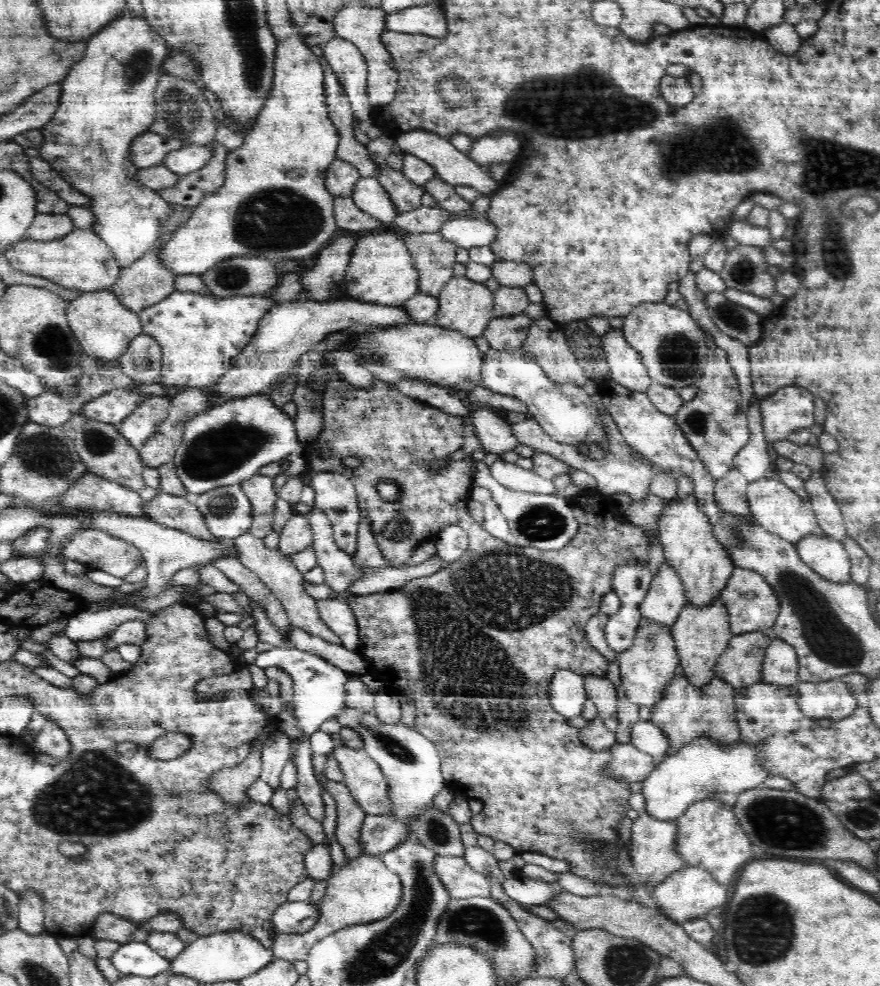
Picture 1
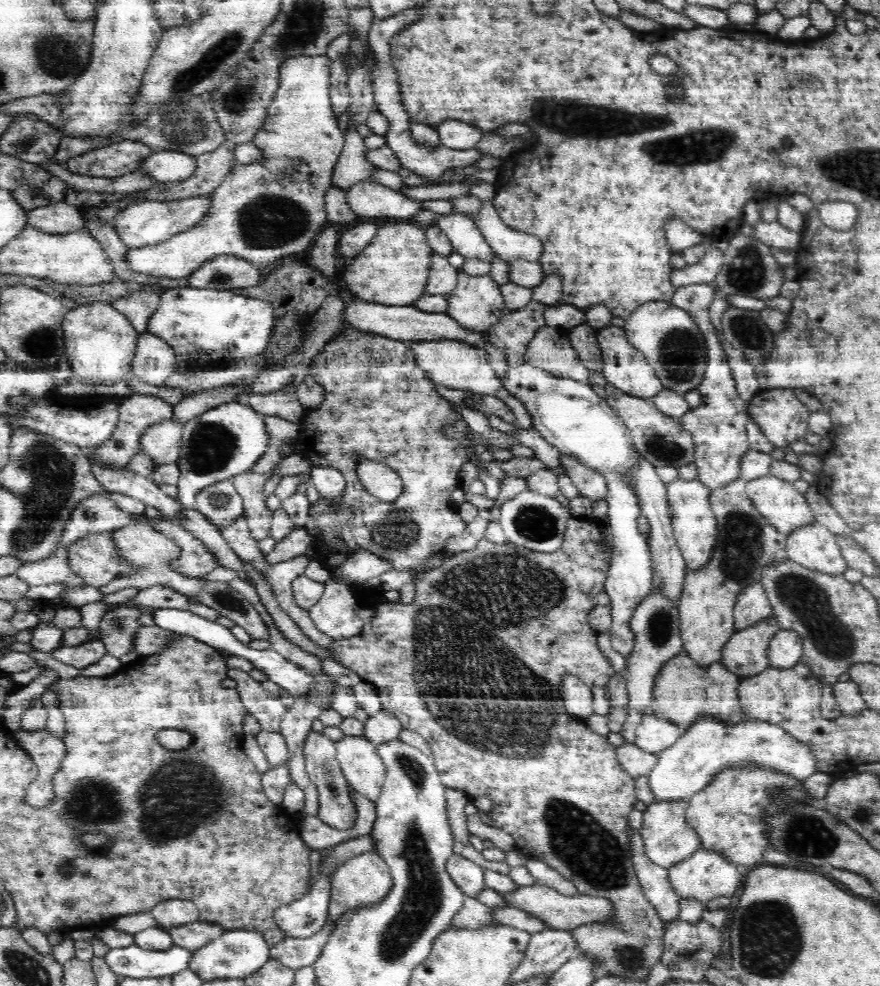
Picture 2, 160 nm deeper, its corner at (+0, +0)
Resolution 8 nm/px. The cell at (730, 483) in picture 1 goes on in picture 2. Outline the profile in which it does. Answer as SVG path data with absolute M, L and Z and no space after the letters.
M744 478L734 479L734 482L710 492L711 509L717 522L717 541L712 560L706 568L685 574L684 588L676 602L679 609L680 638L686 649L685 653L690 656L694 664L700 666L700 669L708 669L713 662L721 660L724 646L736 632L733 609L739 590L751 582L760 583L759 572L768 561L783 561L789 558L786 550L787 537L779 533L770 521L756 510L745 491L745 481Z

